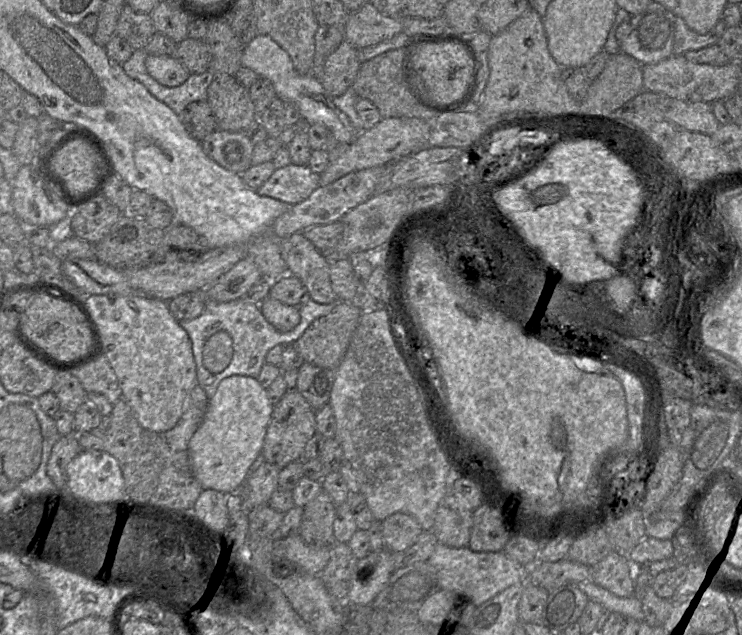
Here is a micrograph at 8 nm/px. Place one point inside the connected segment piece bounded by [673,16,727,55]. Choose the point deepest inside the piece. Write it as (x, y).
(685, 39)

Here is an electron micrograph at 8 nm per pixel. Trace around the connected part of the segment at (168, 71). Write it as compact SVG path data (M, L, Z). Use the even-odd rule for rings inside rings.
M148 54L145 66L152 78L167 87L181 85L191 74L183 64L170 55Z

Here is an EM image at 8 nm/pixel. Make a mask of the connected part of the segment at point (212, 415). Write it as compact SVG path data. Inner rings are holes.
M233 375L220 382L189 442L191 468L203 489L232 494L244 488L250 466L262 452L273 409L267 390L257 378Z

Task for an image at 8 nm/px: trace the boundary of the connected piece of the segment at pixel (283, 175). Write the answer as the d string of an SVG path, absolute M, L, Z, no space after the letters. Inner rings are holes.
M290 163L283 168L276 169L270 178L263 183L256 192L260 196L271 197L290 205L295 205L307 199L319 186L320 174L313 172L308 165Z

